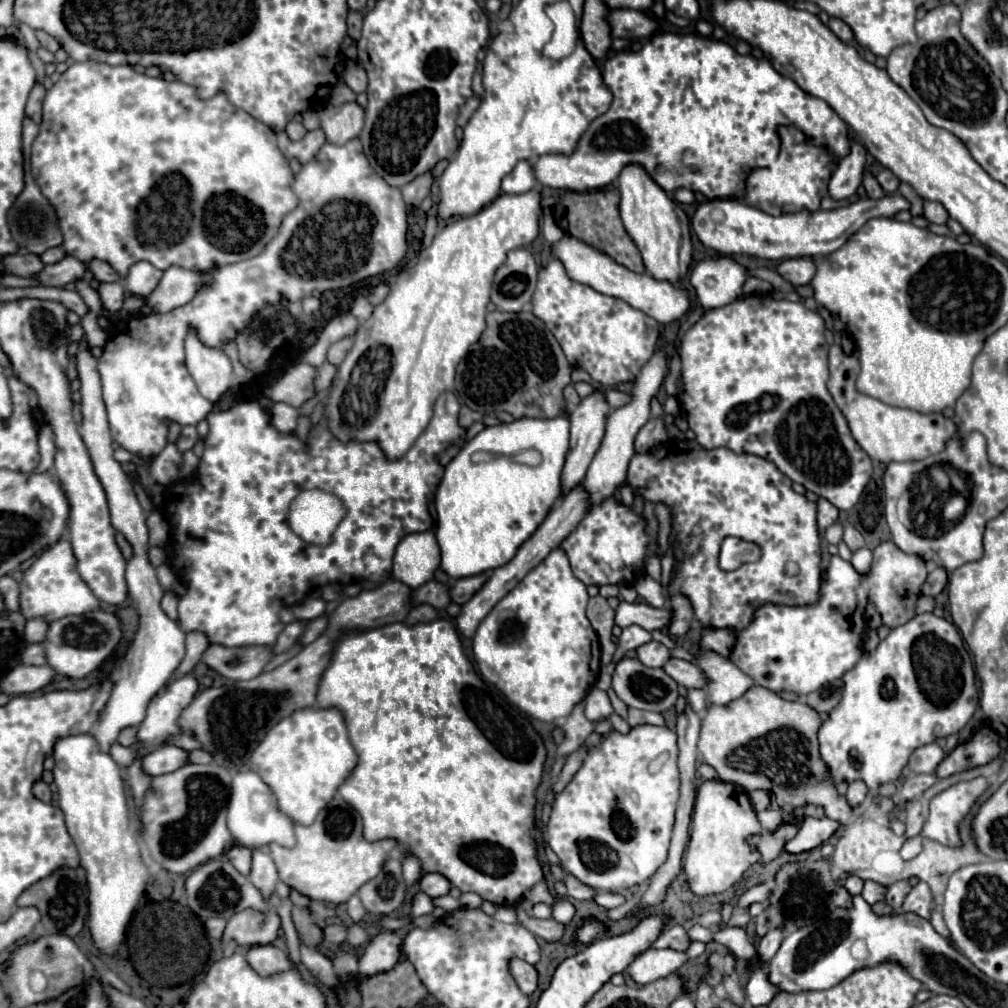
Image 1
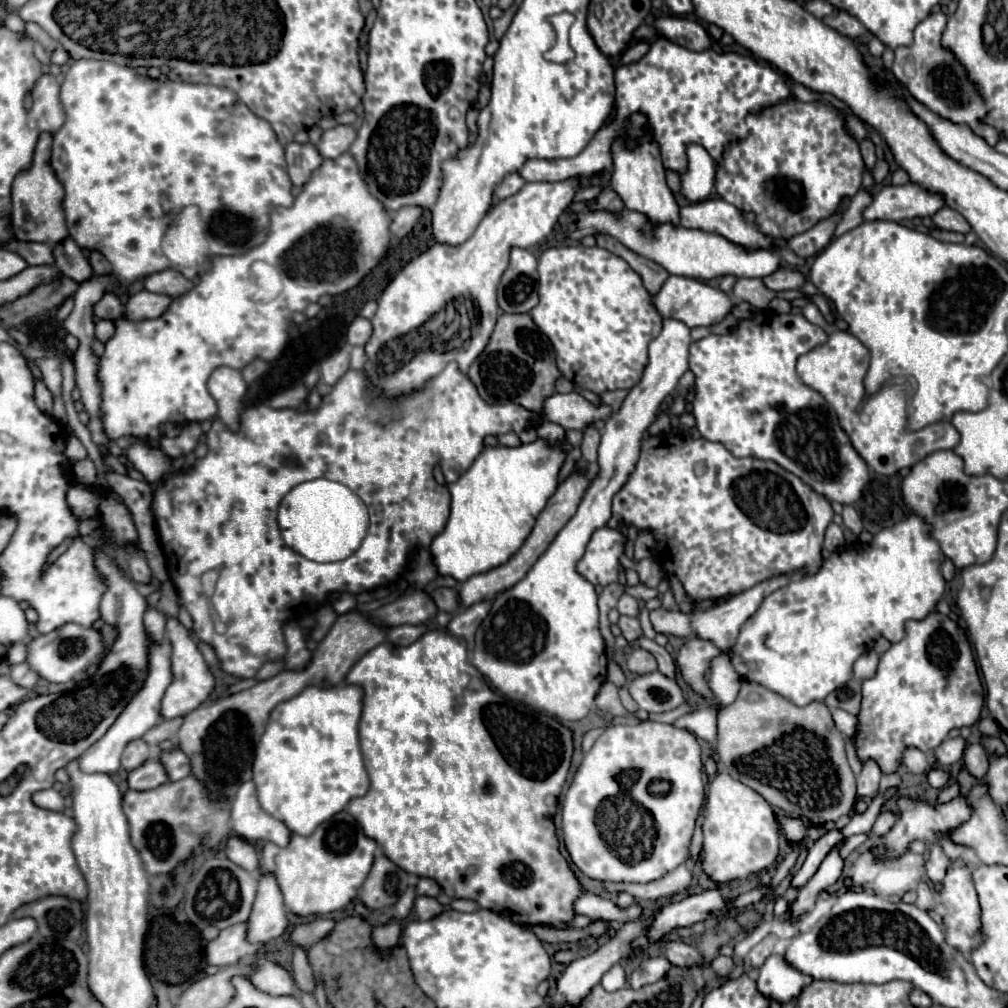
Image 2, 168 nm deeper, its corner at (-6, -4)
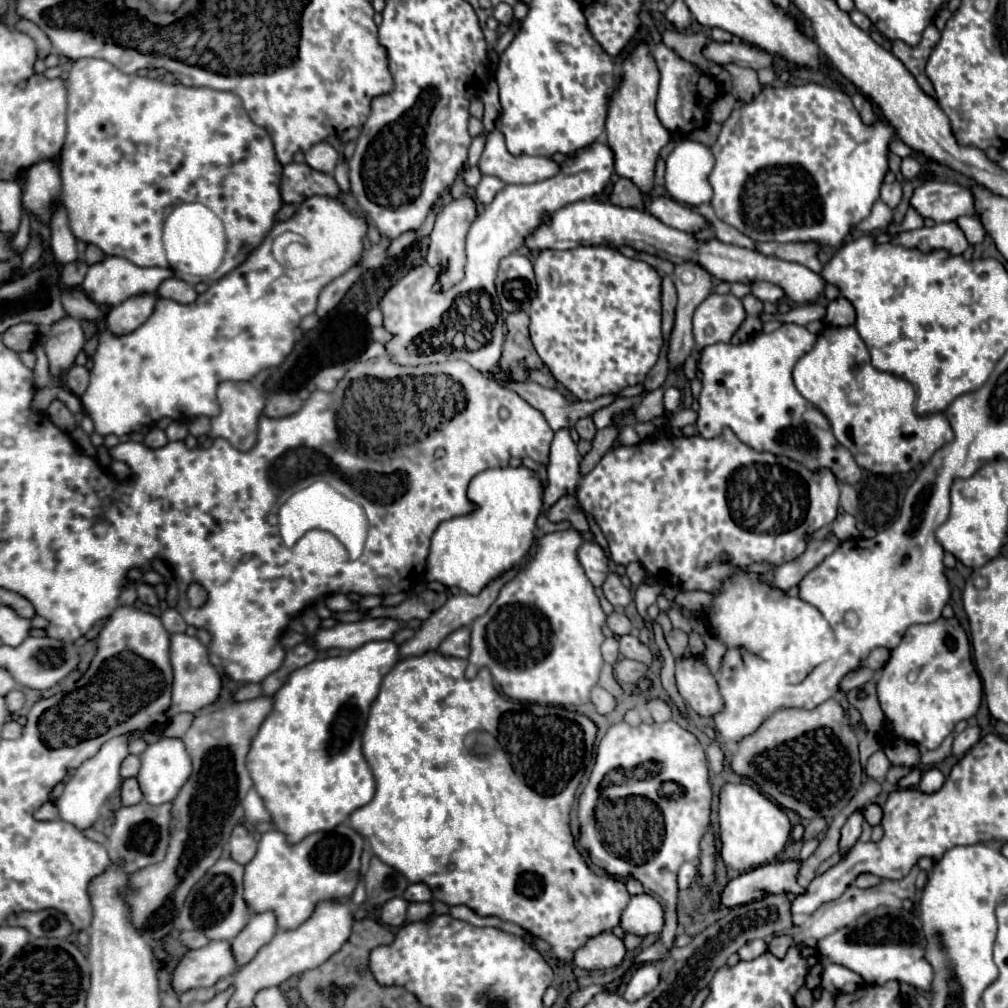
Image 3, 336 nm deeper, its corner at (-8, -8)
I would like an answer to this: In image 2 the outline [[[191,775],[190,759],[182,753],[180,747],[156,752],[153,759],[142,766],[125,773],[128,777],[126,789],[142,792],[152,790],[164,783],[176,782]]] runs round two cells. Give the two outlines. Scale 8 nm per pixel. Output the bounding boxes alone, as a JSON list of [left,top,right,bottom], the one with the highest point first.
[[155,747,191,783],[125,757,167,792]]

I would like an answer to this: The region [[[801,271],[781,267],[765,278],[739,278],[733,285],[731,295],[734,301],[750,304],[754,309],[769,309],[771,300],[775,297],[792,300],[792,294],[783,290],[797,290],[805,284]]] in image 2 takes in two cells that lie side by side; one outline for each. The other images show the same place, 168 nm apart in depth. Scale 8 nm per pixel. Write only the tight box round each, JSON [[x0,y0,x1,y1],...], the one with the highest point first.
[[761,267,805,293],[730,278,792,309]]

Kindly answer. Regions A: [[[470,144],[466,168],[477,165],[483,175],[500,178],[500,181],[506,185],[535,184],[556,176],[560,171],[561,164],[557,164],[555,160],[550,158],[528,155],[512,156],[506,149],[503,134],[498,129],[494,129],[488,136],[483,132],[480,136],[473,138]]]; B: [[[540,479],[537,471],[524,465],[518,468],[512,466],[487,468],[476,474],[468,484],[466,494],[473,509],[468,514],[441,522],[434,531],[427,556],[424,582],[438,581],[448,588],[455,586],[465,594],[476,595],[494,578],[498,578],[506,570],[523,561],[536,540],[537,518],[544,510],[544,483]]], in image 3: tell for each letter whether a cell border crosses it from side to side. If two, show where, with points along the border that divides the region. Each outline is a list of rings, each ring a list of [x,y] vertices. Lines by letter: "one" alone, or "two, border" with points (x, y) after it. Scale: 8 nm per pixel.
A: two, border (487, 136), (482, 151), (477, 165)
B: one

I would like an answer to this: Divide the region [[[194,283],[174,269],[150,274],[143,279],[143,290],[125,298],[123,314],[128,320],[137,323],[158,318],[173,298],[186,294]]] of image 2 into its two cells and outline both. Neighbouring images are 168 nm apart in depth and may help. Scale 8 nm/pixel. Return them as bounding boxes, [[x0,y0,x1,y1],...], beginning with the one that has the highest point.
[[143,269,195,298],[123,289,172,323]]

